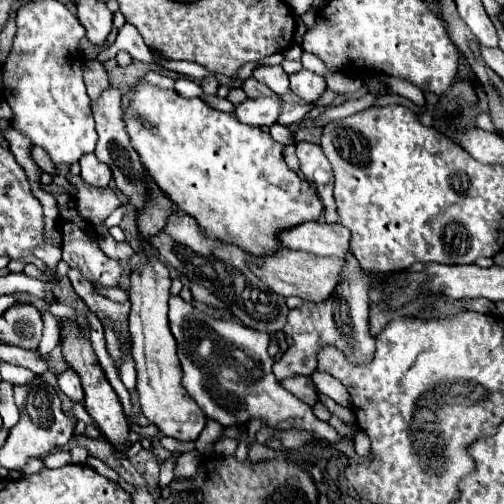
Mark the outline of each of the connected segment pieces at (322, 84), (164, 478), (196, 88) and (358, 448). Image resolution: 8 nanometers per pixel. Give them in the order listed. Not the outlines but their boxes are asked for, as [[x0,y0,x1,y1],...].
[[290,68,326,102],[159,453,181,489],[174,78,202,98],[354,431,370,457]]

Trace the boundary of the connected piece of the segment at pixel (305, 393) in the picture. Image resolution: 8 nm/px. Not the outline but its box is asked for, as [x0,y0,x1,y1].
[282,376,318,404]

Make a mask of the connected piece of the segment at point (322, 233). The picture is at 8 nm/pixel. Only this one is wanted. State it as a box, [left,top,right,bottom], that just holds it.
[276,222,350,256]

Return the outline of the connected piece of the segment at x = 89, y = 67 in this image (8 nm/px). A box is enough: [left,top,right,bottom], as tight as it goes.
[83,60,108,102]

